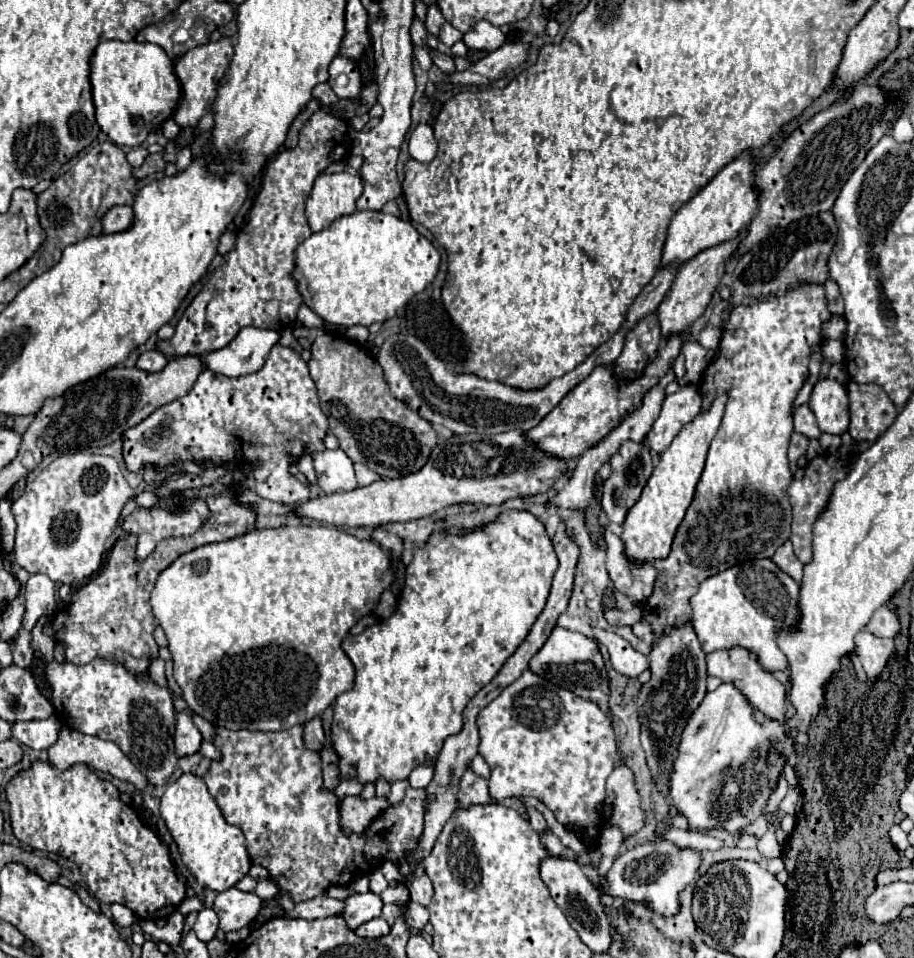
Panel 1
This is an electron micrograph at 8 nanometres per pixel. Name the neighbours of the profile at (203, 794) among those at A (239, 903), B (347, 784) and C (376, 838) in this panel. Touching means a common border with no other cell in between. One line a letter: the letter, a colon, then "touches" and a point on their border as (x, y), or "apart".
A: touches (226, 889)
B: apart
C: touches (226, 820)

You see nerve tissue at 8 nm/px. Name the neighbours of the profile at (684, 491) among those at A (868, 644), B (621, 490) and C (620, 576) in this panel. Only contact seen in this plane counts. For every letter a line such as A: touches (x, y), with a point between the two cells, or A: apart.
A: apart
B: touches (639, 497)
C: touches (627, 557)

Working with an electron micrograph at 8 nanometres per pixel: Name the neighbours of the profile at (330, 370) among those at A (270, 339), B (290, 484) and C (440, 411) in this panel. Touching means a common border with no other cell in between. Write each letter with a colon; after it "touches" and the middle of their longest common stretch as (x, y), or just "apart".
A: apart
B: touches (317, 396)
C: touches (400, 399)

